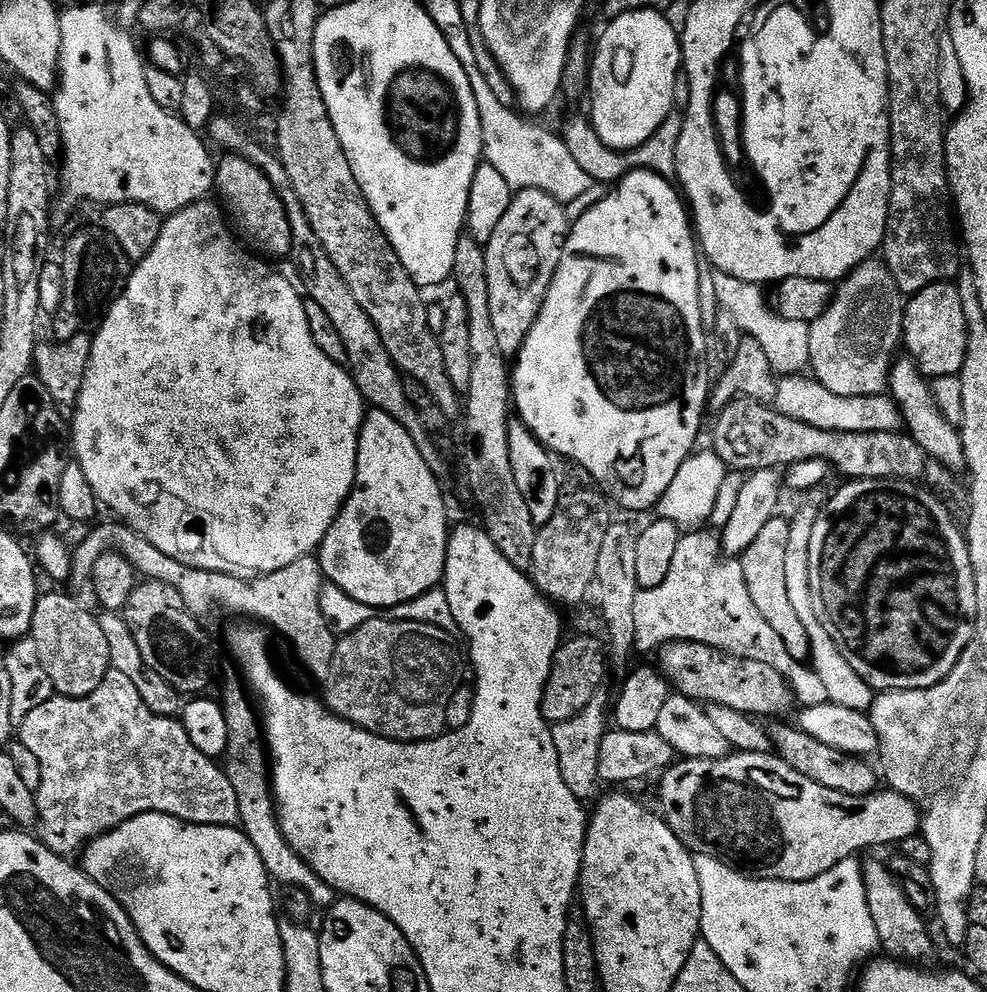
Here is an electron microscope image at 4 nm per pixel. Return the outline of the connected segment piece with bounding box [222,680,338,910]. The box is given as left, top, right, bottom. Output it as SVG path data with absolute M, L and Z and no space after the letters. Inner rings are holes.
M232 680L224 688L222 703L224 706L224 721L228 735L228 750L223 757L222 764L230 778L230 786L234 786L234 794L238 798L239 827L250 838L250 842L258 850L258 858L262 858L262 866L266 866L269 877L277 885L285 884L288 888L297 888L299 894L313 909L327 910L336 903L338 893L286 842L280 829L280 819L276 816L276 797L272 790L270 775L270 756L266 751L265 741L262 739L262 728L258 723L258 716L252 713L252 704L244 697L245 689Z

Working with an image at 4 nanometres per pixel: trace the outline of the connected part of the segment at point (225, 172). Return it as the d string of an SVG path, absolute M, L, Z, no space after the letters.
M235 154L225 155L223 159L224 161L219 161L216 164L214 188L217 193L220 191L221 198L219 197L219 199L222 201L227 215L231 219L232 216L236 219L234 228L242 237L243 243L253 253L264 258L272 258L268 256L291 257L292 231L290 230L290 222L286 218L286 212L274 186L270 186L270 182L264 177L263 170L254 166L249 160Z

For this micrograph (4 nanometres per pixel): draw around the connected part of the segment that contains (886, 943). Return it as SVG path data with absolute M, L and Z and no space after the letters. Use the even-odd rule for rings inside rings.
M864 860L864 885L866 886L866 902L870 905L870 915L874 917L874 927L878 930L880 947L891 959L911 962L916 966L924 966L927 960L936 956L936 944L928 933L928 924L920 917L920 912L913 900L902 890L887 863L880 860Z

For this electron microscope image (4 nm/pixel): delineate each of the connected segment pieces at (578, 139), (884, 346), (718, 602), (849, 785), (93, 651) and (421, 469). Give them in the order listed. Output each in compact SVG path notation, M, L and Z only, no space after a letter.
M587 115L572 116L569 118L564 132L562 131L562 139L564 145L570 150L570 154L574 156L574 162L578 162L578 166L582 166L582 170L586 170L586 174L590 174L592 181L605 186L612 186L628 175L629 172L639 172L641 170L657 172L660 176L669 178L675 177L678 138L682 138L683 125L683 115L670 115L666 118L664 125L648 139L648 143L641 148L621 150L606 146L602 142L602 138L598 138L592 121Z
M883 259L865 260L850 275L839 281L832 297L832 305L825 310L810 326L810 372L814 379L827 390L846 398L872 396L883 393L888 388L888 377L897 359L896 347L901 347L904 339L904 310L906 296L903 296L902 285L888 269Z
M699 530L681 535L670 572L660 586L639 589L634 600L636 648L641 652L658 650L673 640L689 640L718 648L732 656L750 658L774 666L778 674L788 679L793 697L804 708L829 703L826 685L807 663L793 658L782 638L775 632L750 599L746 590L746 574L742 574L739 559L725 558L720 537L712 530Z
M784 722L773 723L776 725L770 728L773 749L784 759L786 766L791 766L798 770L798 774L810 778L810 782L818 782L818 786L826 786L826 790L838 790L838 794L847 796L868 796L881 787L881 773L875 767L872 769L867 759L834 750L834 746L826 746L824 742L810 738L798 726L790 728L780 723Z
M48 592L37 599L34 606L34 618L32 619L32 630L30 639L38 646L38 658L42 658L42 667L45 668L46 674L50 674L50 682L56 688L57 693L62 696L89 696L94 694L94 690L98 690L98 686L102 686L102 682L106 678L106 674L110 671L112 659L110 658L110 646L106 646L106 634L102 634L102 626L99 619L95 615L91 616L78 601L72 596L63 596L60 592Z
M372 410L360 427L360 445L356 459L356 484L344 501L326 538L320 543L320 571L327 583L338 586L350 598L377 610L410 602L443 581L448 557L448 512L444 509L441 481L426 466L414 438L390 414Z

